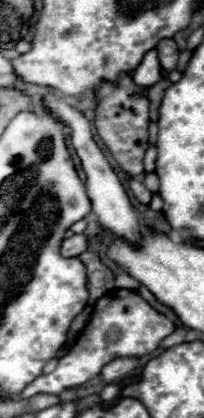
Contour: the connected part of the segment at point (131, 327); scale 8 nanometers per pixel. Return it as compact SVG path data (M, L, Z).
M111 290L103 298L97 300L91 312L89 324L81 330L71 350L59 358L59 364L53 372L41 374L33 380L21 394L21 400L27 400L35 394L59 394L67 388L77 388L87 380L101 374L101 368L115 358L125 356L145 356L151 354L159 342L175 330L175 324L157 312L147 300L143 300L135 290Z

